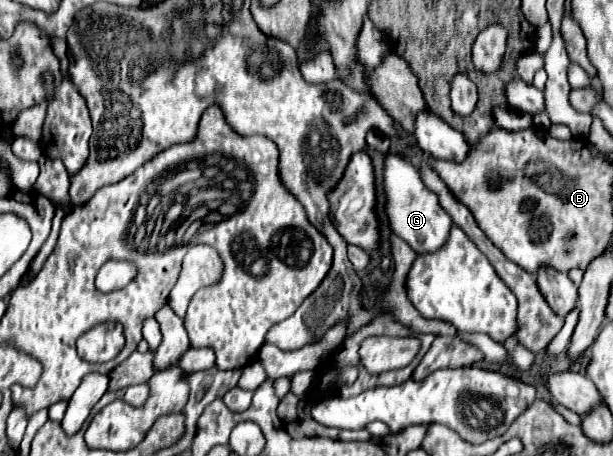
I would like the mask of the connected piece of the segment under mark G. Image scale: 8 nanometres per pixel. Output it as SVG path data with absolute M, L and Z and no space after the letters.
M387 153L383 161L383 189L385 189L385 215L389 227L395 235L405 239L415 253L431 253L437 251L451 229L451 217L441 209L437 195L429 191L419 175L419 171L405 161L401 155Z

